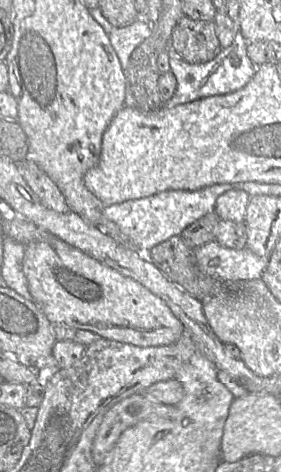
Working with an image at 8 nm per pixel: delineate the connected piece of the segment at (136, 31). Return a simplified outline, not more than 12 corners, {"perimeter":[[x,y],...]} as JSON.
{"perimeter":[[143,18],[108,34],[122,70],[152,33]]}

